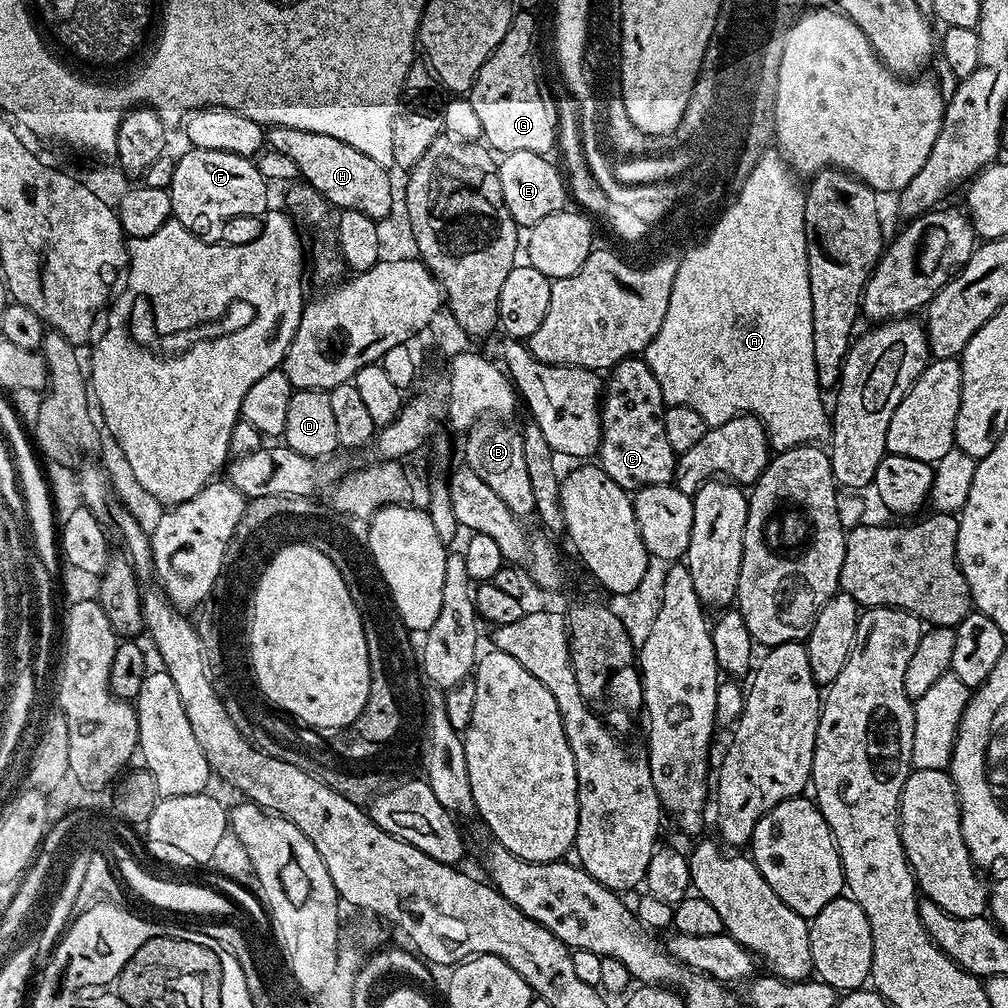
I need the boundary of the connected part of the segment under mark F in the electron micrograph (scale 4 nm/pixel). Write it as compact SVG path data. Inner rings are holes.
M189 147L188 153L174 163L172 181L167 190L174 219L204 238L208 228L216 228L220 220L240 220L243 216L263 217L269 211L269 181L258 174L255 163L247 156L226 154L222 150Z

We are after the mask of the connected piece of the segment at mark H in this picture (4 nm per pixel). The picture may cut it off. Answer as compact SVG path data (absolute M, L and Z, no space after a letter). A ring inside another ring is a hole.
M286 126L268 128L266 140L271 148L292 159L300 171L300 180L314 186L333 209L358 210L375 221L390 214L394 193L389 169L374 162L374 158L366 158L362 150L354 150L354 146L338 142L330 134L310 134L310 130L290 130Z

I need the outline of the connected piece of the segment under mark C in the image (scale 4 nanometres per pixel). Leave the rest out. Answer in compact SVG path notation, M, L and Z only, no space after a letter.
M623 360L612 367L607 376L608 389L602 392L600 414L599 467L610 474L618 486L629 490L673 483L678 454L666 439L662 386L658 386L658 378L654 378L647 360Z

